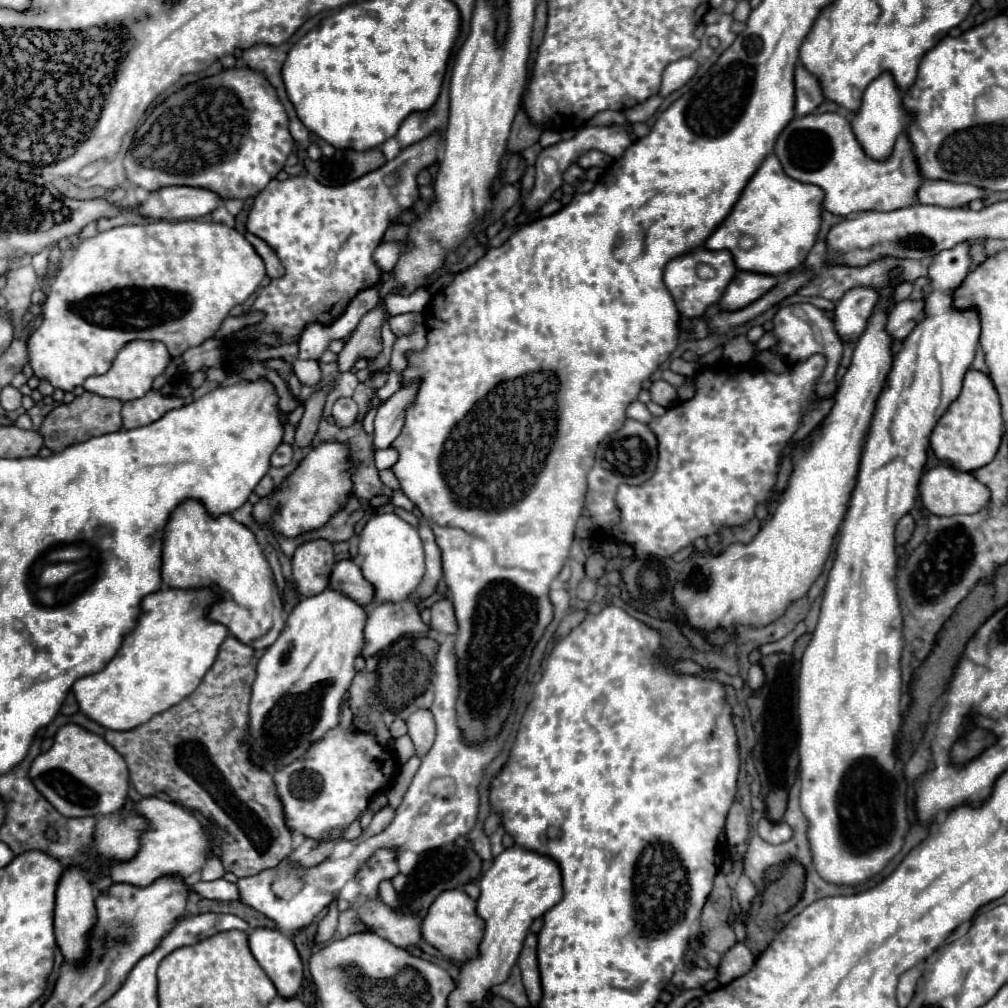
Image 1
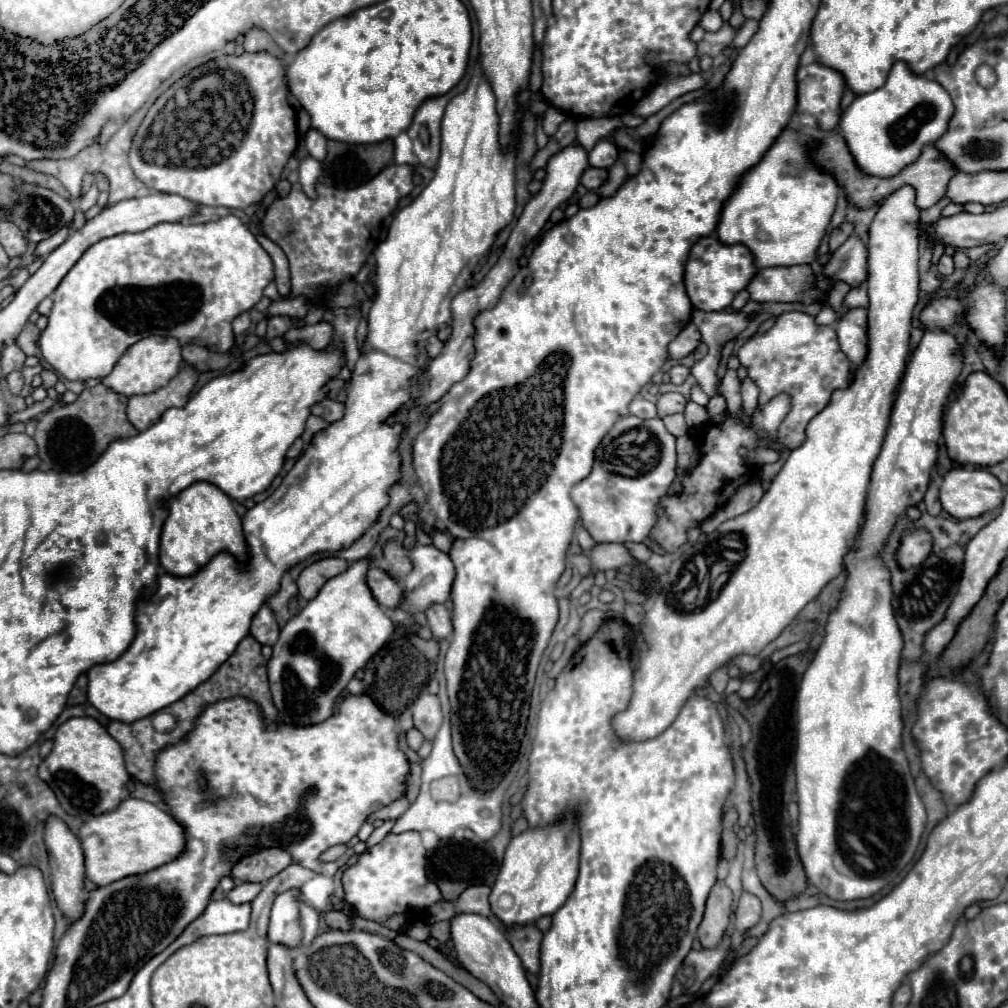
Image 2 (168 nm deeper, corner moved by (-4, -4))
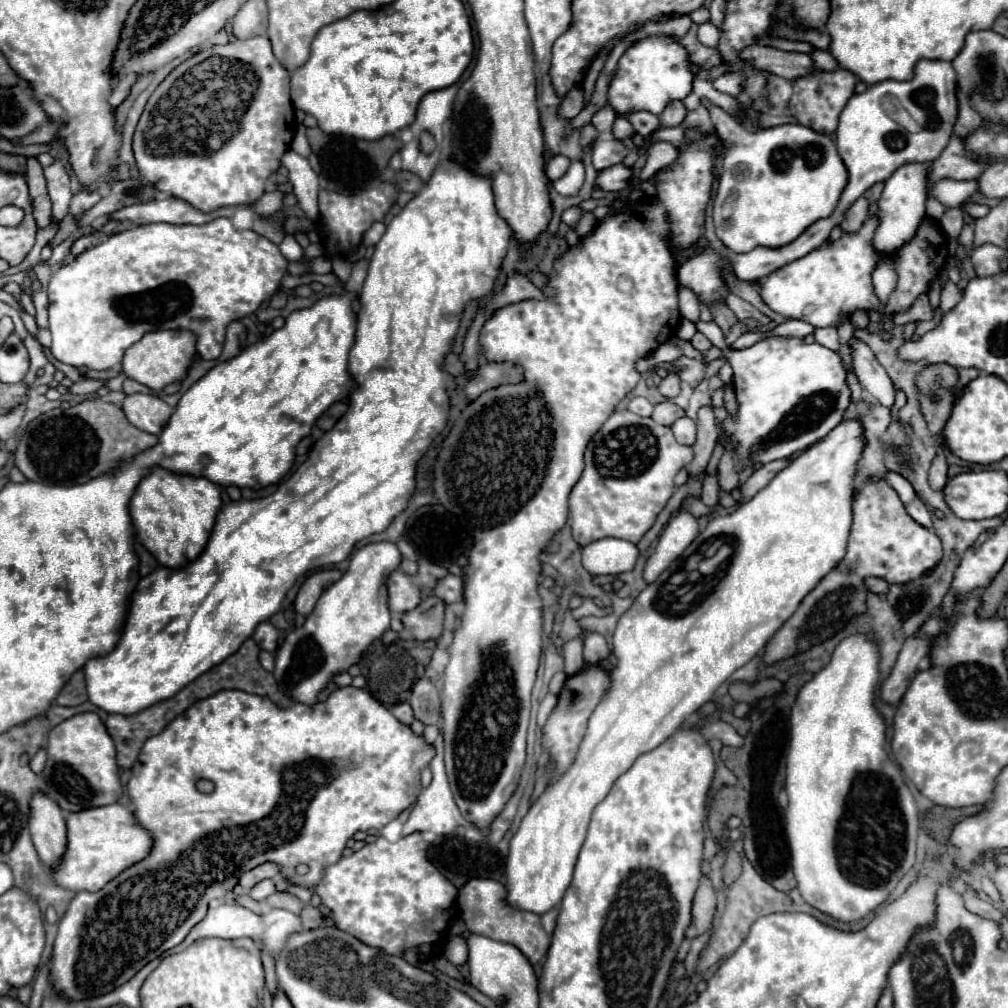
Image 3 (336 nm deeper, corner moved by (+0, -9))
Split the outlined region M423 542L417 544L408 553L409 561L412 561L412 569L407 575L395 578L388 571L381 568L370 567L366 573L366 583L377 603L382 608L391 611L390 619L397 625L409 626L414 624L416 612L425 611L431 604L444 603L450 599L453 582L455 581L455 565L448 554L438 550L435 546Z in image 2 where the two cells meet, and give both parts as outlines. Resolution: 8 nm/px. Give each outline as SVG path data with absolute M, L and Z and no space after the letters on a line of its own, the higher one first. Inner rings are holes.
M423 542L417 544L408 553L409 561L412 561L412 569L407 575L402 575L400 584L402 586L402 604L390 612L390 619L397 625L409 626L414 624L416 612L425 611L431 604L444 603L450 599L453 582L455 581L455 565L448 554L438 550L435 546Z
M370 567L366 573L366 583L382 608L391 611L402 604L400 578L390 576L388 571L381 568Z

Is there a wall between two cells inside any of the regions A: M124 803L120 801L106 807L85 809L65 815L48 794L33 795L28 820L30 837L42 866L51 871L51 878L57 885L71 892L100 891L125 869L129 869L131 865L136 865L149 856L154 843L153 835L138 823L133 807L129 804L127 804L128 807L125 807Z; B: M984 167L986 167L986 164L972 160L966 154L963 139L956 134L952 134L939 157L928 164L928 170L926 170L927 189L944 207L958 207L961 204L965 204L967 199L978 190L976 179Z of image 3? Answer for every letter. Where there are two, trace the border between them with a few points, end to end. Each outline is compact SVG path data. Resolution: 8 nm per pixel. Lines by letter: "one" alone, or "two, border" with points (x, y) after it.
A: two, border (65, 815), (66, 848), (60, 861), (51, 871)
B: two, border (975, 180), (943, 178), (937, 180), (928, 189)

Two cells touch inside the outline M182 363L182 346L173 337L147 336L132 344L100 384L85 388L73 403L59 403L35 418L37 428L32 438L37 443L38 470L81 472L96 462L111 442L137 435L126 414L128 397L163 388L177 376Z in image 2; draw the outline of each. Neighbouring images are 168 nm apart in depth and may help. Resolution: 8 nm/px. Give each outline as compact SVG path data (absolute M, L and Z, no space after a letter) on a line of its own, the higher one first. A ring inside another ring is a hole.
M147 336L138 340L122 354L111 374L102 378L101 383L114 392L131 397L134 395L151 394L158 388L166 386L182 369L182 346L173 337Z
M100 383L85 388L73 403L59 403L35 418L37 428L32 438L37 443L38 470L81 472L96 462L111 442L137 435L126 414L127 403L128 396Z

